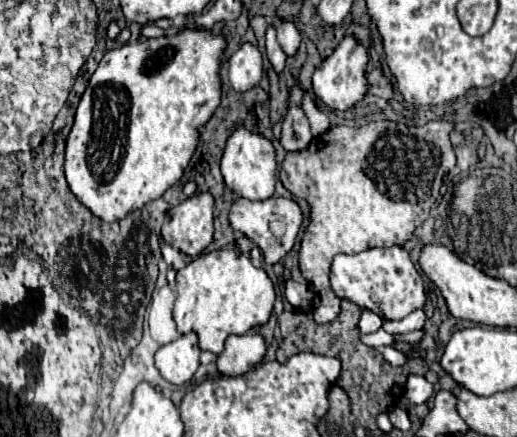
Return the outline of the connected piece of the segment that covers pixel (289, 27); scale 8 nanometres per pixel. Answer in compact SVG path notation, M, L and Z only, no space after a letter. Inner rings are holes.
M280 22L278 26L278 42L282 46L282 50L288 54L288 56L294 56L298 46L300 46L300 32L296 28L294 22Z

